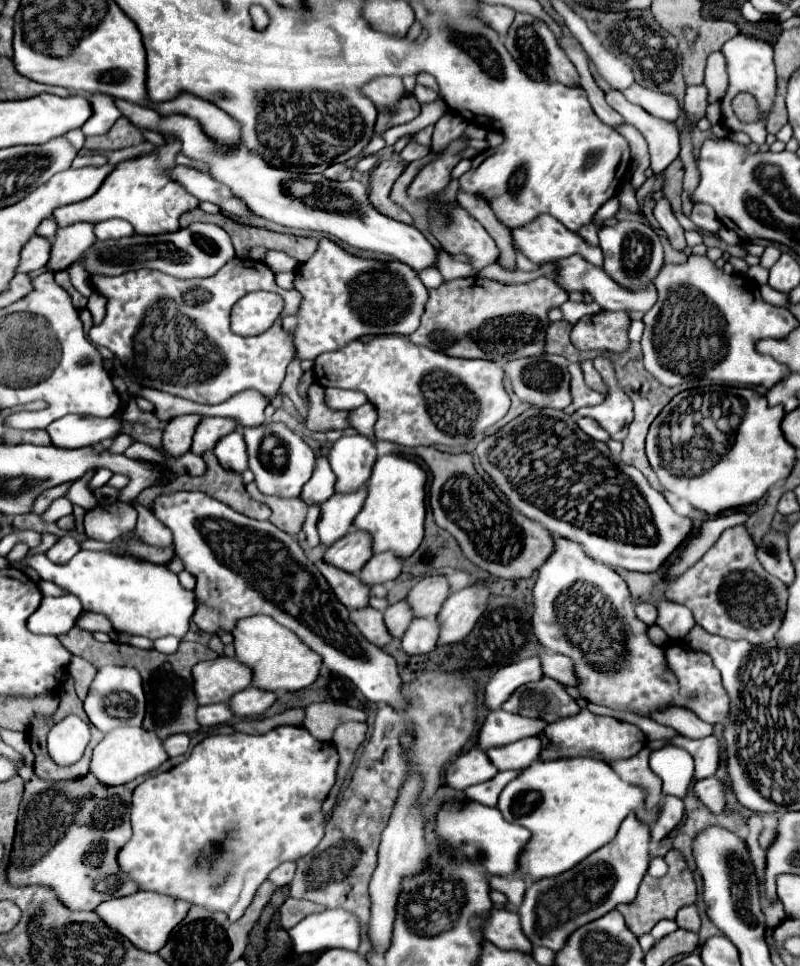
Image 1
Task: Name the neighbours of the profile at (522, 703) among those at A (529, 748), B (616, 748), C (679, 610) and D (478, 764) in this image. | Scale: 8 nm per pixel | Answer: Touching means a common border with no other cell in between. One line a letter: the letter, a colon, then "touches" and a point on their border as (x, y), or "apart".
A: apart
B: touches (564, 717)
C: apart
D: apart

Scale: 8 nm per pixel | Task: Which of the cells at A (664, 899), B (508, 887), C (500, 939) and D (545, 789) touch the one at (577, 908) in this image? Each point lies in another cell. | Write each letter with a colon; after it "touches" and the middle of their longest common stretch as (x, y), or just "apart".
A: touches (636, 894)
B: touches (524, 895)
C: touches (522, 929)
D: touches (597, 849)

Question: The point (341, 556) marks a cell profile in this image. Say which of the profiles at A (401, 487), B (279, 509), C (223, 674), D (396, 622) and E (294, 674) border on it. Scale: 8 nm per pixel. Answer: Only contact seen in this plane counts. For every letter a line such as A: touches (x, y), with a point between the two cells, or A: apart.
A: touches (370, 535)
B: apart
C: apart
D: apart
E: apart

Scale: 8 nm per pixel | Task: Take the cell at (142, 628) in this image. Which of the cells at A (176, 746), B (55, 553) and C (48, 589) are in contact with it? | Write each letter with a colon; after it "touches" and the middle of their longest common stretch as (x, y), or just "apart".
A: apart
B: touches (62, 562)
C: touches (56, 584)

